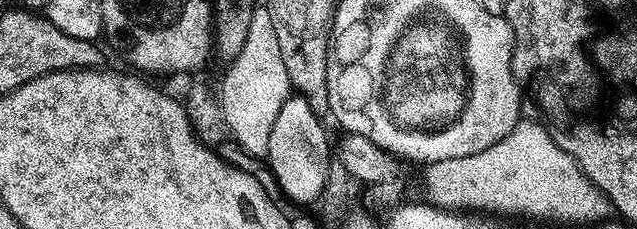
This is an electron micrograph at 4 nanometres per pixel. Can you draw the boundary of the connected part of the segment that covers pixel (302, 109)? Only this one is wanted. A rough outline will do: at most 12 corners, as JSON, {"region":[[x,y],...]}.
{"region":[[300,94],[284,101],[264,156],[279,192],[321,200],[332,139]]}

